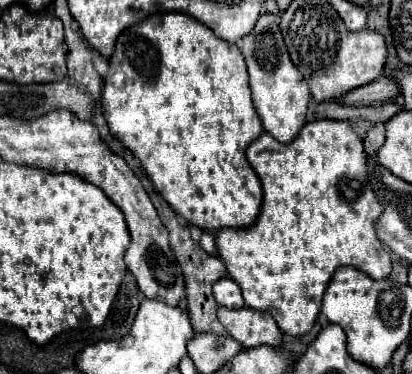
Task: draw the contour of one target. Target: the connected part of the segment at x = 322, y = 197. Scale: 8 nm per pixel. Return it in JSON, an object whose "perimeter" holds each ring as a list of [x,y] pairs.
{"perimeter":[[[321,119],[305,123],[291,143],[279,143],[273,135],[263,131],[263,135],[247,147],[247,161],[263,187],[261,211],[251,227],[219,229],[215,233],[217,255],[225,263],[229,277],[241,287],[245,305],[271,313],[283,333],[297,337],[311,331],[327,283],[337,267],[351,265],[373,279],[383,279],[391,273],[391,257],[373,227],[383,207],[369,187],[363,141],[351,129],[349,121]]]}

